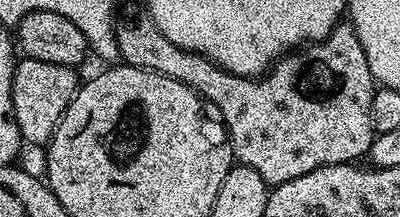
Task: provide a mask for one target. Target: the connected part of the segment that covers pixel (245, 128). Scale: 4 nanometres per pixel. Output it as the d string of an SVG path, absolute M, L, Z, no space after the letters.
M142 19L138 25L118 24L117 46L119 58L124 64L167 75L191 87L206 101L215 103L229 130L229 143L233 147L234 158L240 164L255 167L255 171L263 175L270 187L299 179L299 175L307 175L307 171L315 171L319 167L356 162L356 157L364 158L368 154L373 142L375 130L371 119L371 99L375 92L375 82L367 65L367 55L363 53L363 43L357 38L352 24L339 23L322 41L314 41L286 53L258 78L237 77L201 53L175 47L175 43L171 43L171 39L167 39L167 35L163 35L163 31L155 28L148 19Z

